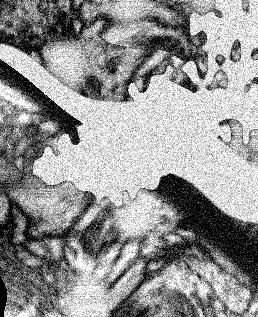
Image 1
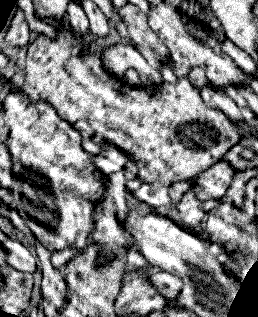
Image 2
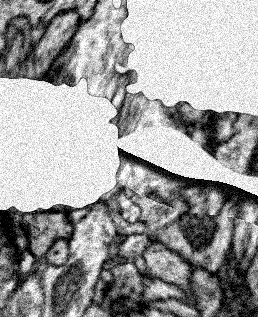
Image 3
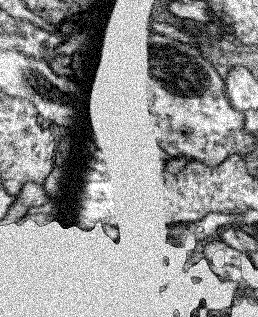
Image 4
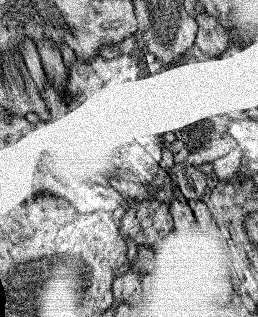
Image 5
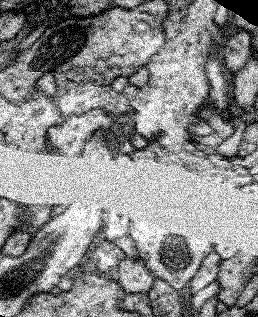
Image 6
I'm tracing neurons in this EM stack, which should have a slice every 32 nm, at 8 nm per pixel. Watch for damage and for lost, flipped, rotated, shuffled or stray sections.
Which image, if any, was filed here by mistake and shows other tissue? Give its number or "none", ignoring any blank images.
5

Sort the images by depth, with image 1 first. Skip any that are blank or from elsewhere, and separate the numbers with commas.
1, 3, 2, 6, 4

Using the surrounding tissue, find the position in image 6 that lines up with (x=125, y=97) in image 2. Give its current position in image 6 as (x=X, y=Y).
(x=175, y=121)

